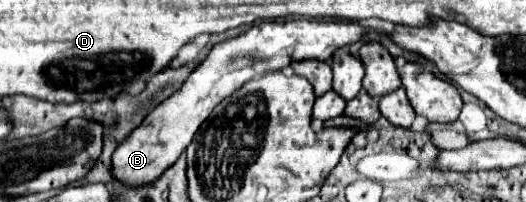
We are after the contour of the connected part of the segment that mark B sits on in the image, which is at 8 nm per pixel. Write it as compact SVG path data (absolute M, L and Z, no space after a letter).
M287 20L287 22L257 22L247 32L219 42L211 48L205 60L189 74L183 86L163 100L153 112L145 116L139 128L135 128L127 140L119 144L113 154L113 174L117 180L129 186L151 184L161 172L165 172L181 152L191 144L197 128L209 118L213 108L227 96L239 90L245 82L267 72L277 72L295 60L329 60L337 48L349 48L361 36L365 28L357 22L323 22L323 20Z

